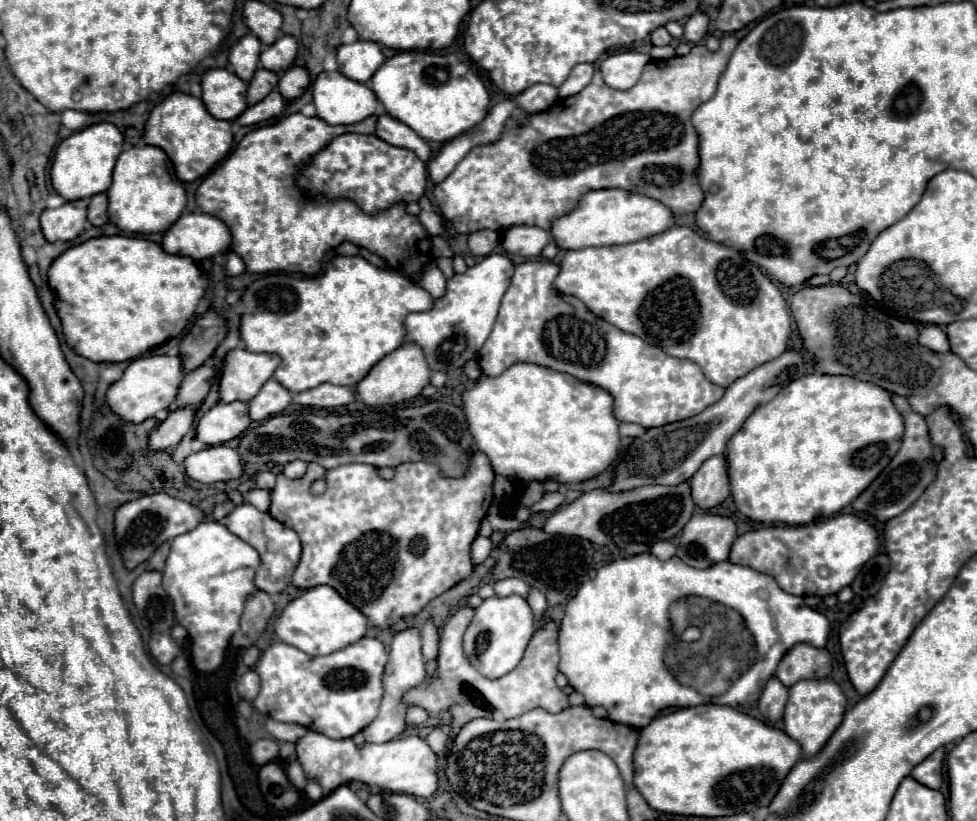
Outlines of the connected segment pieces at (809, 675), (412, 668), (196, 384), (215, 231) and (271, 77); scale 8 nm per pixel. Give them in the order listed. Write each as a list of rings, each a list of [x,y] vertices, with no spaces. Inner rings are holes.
[[[795,645],[781,665],[775,677],[785,685],[793,687],[803,679],[827,679],[831,675],[831,655],[827,649],[815,649],[811,645]]]
[[[407,629],[403,633],[397,633],[393,637],[389,659],[387,659],[387,665],[385,665],[385,675],[383,675],[383,689],[385,691],[383,691],[379,715],[373,719],[373,723],[369,723],[363,729],[365,739],[369,743],[387,743],[387,741],[397,739],[401,733],[405,733],[405,729],[407,729],[405,715],[407,715],[409,703],[403,701],[403,695],[409,689],[415,689],[415,687],[423,685],[425,677],[427,675],[425,675],[425,661],[423,661],[423,655],[421,655],[421,637],[419,637],[419,631],[417,629]]]
[[[201,367],[201,369],[195,369],[193,373],[187,373],[185,379],[181,381],[175,407],[183,409],[183,407],[199,405],[207,397],[213,377],[215,377],[215,371],[209,367]]]
[[[201,211],[183,213],[165,233],[161,247],[171,255],[185,255],[195,261],[213,257],[229,247],[229,229],[217,217]]]
[[[259,67],[247,85],[247,105],[255,105],[265,95],[269,95],[277,87],[277,81],[279,81],[277,73],[269,73],[267,69]]]

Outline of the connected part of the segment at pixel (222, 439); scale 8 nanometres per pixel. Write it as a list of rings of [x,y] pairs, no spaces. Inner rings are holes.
[[[217,403],[211,407],[197,423],[197,439],[205,445],[221,445],[239,437],[251,419],[247,413],[247,403]]]

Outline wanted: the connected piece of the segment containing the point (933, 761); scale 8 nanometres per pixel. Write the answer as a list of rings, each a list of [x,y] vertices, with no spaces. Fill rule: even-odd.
[[[937,749],[935,753],[931,753],[925,761],[921,761],[913,771],[911,777],[917,779],[919,783],[927,785],[929,789],[939,789],[943,777],[941,777],[941,765],[943,765],[943,749]]]

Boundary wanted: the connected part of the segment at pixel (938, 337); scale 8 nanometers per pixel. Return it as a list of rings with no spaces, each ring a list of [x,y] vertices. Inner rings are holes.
[[[925,325],[919,333],[919,343],[931,351],[937,351],[937,353],[945,353],[949,351],[949,341],[947,341],[947,335],[943,331],[943,327],[939,325]]]

